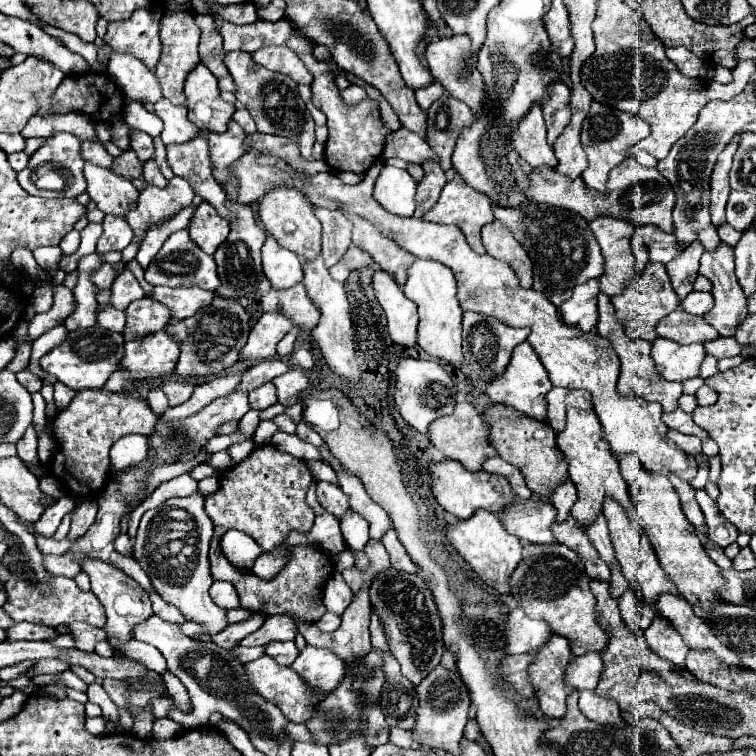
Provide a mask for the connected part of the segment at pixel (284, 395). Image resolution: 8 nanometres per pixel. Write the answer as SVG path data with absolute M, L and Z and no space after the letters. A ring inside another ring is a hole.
M291 368L283 376L275 378L273 384L277 386L277 402L283 406L293 406L295 402L299 402L299 394L303 390L313 388L301 368Z

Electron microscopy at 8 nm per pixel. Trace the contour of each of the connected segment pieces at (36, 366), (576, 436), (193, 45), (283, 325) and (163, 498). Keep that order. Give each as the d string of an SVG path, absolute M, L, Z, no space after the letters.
M55 326L51 332L45 332L43 336L39 336L35 342L33 342L33 352L31 352L29 369L30 371L37 375L41 380L43 380L48 374L43 371L40 367L40 360L47 354L51 352L53 348L61 346L67 338L67 328L65 326Z
M575 408L567 410L567 428L561 434L557 434L557 446L569 464L569 468L567 468L569 478L577 486L579 498L571 508L571 516L575 518L577 526L581 526L581 530L585 530L587 526L591 526L597 520L599 512L603 510L605 496L619 502L629 512L629 516L635 518L635 504L629 498L627 482L623 480L623 476L619 472L619 464L613 458L613 454L605 442L603 428L593 412L581 412Z
M177 10L171 14L165 14L159 22L159 38L161 38L161 58L155 68L155 76L161 84L163 96L171 104L185 104L185 94L183 94L183 84L191 68L199 64L199 54L197 54L197 44L199 44L199 26L195 24L195 14L189 10Z
M265 312L249 332L247 346L239 352L241 360L269 360L275 356L279 340L291 330L291 322L283 314Z
M183 474L183 476L177 476L165 484L161 484L141 506L137 506L131 516L129 516L129 536L131 540L135 540L135 532L137 532L137 526L139 526L139 520L141 516L151 510L151 508L157 508L161 506L163 502L167 502L169 498L177 498L177 496L191 496L193 492L197 490L197 482L189 476L189 474Z

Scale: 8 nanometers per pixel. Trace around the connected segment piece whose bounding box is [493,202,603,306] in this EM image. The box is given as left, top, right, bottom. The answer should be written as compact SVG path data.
M525 202L519 208L505 208L493 204L495 218L507 226L513 236L521 242L533 262L533 290L547 296L553 304L561 304L571 298L573 288L603 274L603 254L601 248L591 234L589 224L561 208L543 206L543 204L529 204Z

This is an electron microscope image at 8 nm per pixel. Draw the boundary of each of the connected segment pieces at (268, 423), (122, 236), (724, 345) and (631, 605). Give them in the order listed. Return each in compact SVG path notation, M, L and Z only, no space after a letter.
M265 420L265 422L261 422L259 424L259 428L257 428L257 432L255 432L255 438L253 438L253 442L259 446L259 444L269 444L269 440L271 440L271 436L277 432L279 428L273 424L273 420Z
M105 216L103 220L103 234L97 242L97 252L111 252L111 250L125 250L127 244L133 240L133 230L127 226L125 218Z
M715 338L711 342L705 342L705 352L713 354L715 358L729 358L741 354L741 346L735 338Z
M627 588L627 592L621 596L619 600L619 610L621 610L621 618L625 622L625 626L629 626L631 630L635 630L635 616L637 616L637 598L635 598L635 590Z

